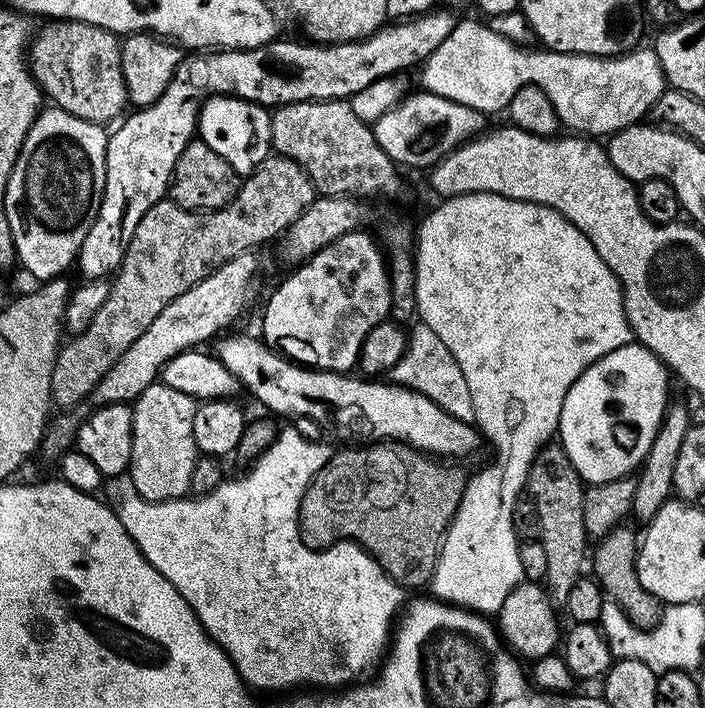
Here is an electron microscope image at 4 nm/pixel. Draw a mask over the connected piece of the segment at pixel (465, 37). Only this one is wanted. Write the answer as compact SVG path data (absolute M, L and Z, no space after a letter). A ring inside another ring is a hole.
M463 20L457 21L454 30L447 35L446 41L442 42L442 45L438 46L437 50L434 50L434 54L428 56L424 63L421 65L420 71L420 82L419 84L425 91L438 94L440 97L450 98L452 101L462 102L463 105L470 106L471 109L476 109L479 112L485 114L491 114L491 112L496 112L498 110L503 111L507 109L510 100L520 88L524 85L534 84L542 90L544 90L546 96L552 102L552 106L559 118L559 123L566 127L569 131L583 134L592 138L604 138L609 134L615 132L620 132L626 127L630 127L632 124L639 124L645 118L644 115L651 113L655 104L658 102L659 98L666 91L666 81L664 79L664 71L662 66L658 62L655 51L651 47L644 48L645 46L637 47L631 52L625 52L623 56L617 56L615 58L609 58L607 56L590 56L590 55L576 55L573 52L554 52L545 48L527 48L521 45L516 45L510 42L506 38L502 37L500 34L490 30L487 23L483 21L476 20Z

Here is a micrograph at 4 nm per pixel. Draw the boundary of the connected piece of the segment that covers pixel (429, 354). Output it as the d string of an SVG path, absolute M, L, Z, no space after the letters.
M423 321L413 323L408 332L408 344L402 358L391 368L388 378L391 383L412 388L416 392L426 394L436 405L442 406L447 413L453 414L460 421L473 423L478 415L470 390L467 389L466 378L459 369L454 354L444 345L442 338L434 333Z

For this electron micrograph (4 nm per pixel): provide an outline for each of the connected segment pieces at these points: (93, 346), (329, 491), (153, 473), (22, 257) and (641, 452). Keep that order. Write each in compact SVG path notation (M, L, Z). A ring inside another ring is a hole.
M272 154L239 181L236 196L226 206L209 212L191 212L178 206L170 198L150 206L150 210L142 214L142 222L134 226L134 234L128 237L120 267L111 277L106 300L102 302L100 312L94 314L92 325L72 338L69 344L67 341L56 353L54 374L50 378L53 401L59 407L60 404L64 407L61 409L68 410L71 409L68 408L71 404L78 403L83 396L84 399L91 397L96 383L104 377L106 370L114 366L116 359L139 336L146 334L150 322L154 322L154 318L158 318L158 314L162 314L162 310L166 310L166 306L170 306L170 302L174 302L178 294L186 294L190 286L202 282L202 278L206 278L209 272L218 270L235 256L259 249L259 244L264 244L275 236L276 239L281 237L317 196L311 178L306 174L306 170L302 170L302 166L298 166L298 162Z
M368 442L363 446L344 446L344 448L339 452L339 450L333 451L331 458L329 460L324 461L324 465L318 469L316 473L314 473L312 480L308 483L308 489L305 490L303 498L300 500L300 537L302 538L302 542L307 546L307 548L321 549L328 548L331 544L336 544L339 540L350 540L354 544L359 544L361 548L365 548L369 554L376 559L378 562L378 566L382 566L382 570L390 579L396 581L402 589L410 590L410 588L420 588L429 583L434 573L436 573L436 558L440 554L440 546L444 543L444 536L448 532L448 527L452 525L452 519L456 516L456 511L458 510L458 506L462 502L462 494L464 493L464 486L466 483L466 472L463 472L462 469L459 468L459 463L456 462L445 462L443 459L429 456L427 452L420 452L416 448L411 448L409 444L401 444L399 442Z
M163 382L151 384L131 405L132 453L128 472L144 500L179 500L190 492L190 474L198 459L194 442L197 401Z
M48 106L36 117L26 134L26 142L14 162L14 170L2 198L6 202L6 222L10 222L19 267L24 267L36 282L63 277L64 271L76 263L82 238L86 238L94 222L104 193L109 138L109 133L104 131L99 124L91 124L66 110Z
M629 342L595 360L566 394L558 440L581 480L601 484L635 473L644 462L669 407L669 369L639 342Z

